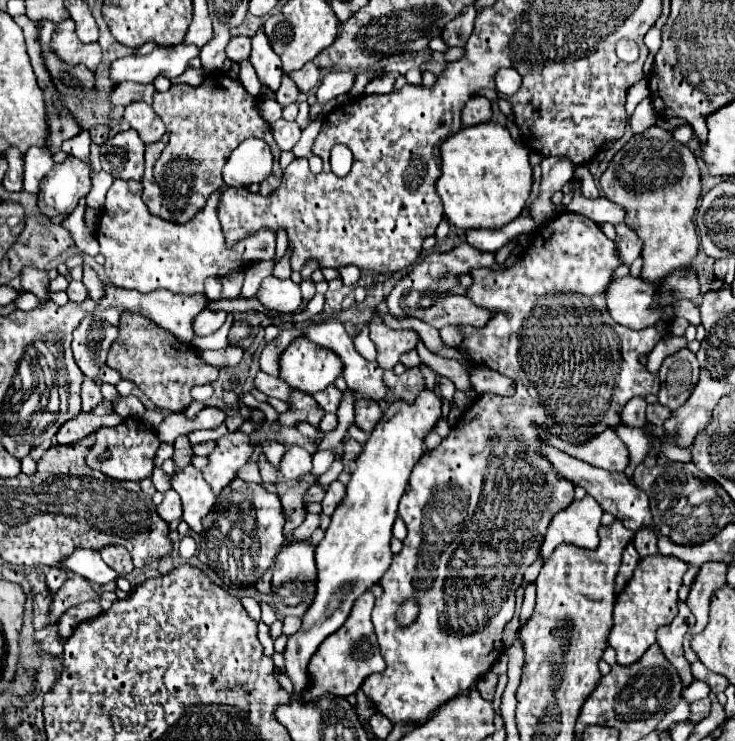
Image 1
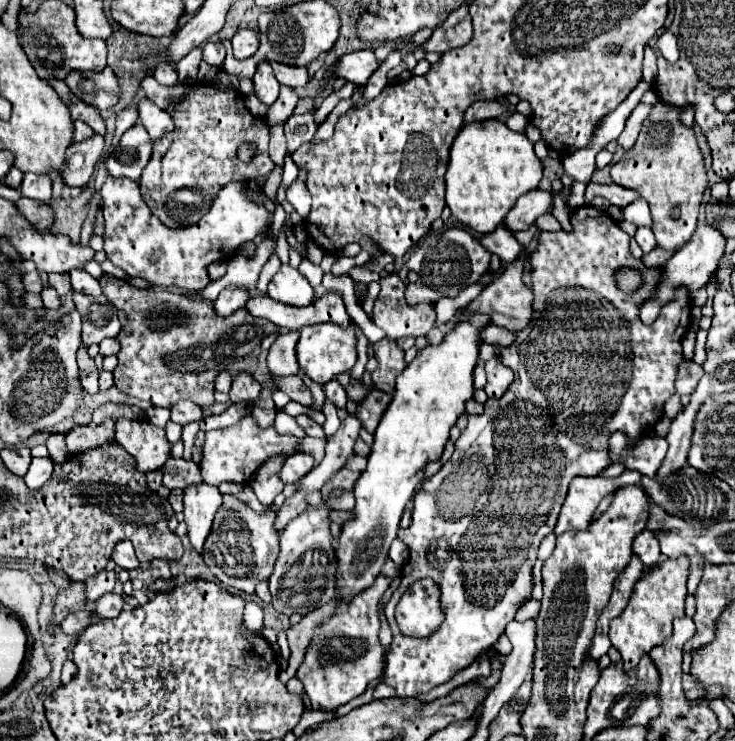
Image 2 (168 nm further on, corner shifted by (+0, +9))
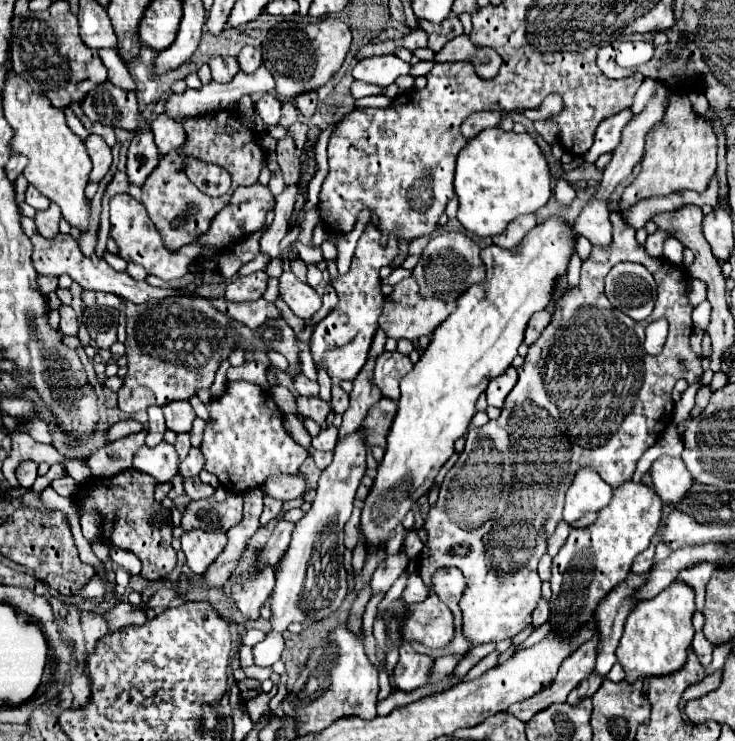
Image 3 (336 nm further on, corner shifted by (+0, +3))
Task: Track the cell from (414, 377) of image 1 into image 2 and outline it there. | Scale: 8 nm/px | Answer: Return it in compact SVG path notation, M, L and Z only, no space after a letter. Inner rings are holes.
M383 338L373 344L375 360L377 360L377 370L371 372L371 378L375 386L387 394L393 394L395 388L395 378L405 370L405 352L393 344L393 340Z

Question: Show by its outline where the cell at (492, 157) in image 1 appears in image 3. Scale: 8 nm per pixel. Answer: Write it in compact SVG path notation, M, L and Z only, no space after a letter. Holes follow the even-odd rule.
M487 128L459 152L455 194L459 198L457 218L465 230L481 238L497 236L513 218L537 212L547 204L551 196L549 164L531 134Z

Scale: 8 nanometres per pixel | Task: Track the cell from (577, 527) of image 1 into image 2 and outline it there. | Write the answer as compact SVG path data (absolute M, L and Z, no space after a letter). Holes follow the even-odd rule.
M627 470L623 472L621 476L617 478L585 478L585 476L577 476L577 480L573 480L573 484L569 486L569 492L567 492L567 500L561 508L561 514L559 514L559 520L557 520L557 526L555 526L555 534L563 534L565 530L587 530L587 526L591 524L593 520L593 512L595 508L599 506L599 502L607 496L607 494L613 494L617 488L621 488L623 484L639 484L641 480L641 474L635 472L635 470Z

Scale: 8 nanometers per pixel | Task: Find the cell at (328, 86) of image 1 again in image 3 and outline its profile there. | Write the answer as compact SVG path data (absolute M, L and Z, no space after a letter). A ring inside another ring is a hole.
M379 56L379 58L363 58L353 68L353 78L375 84L389 86L397 80L397 76L409 75L411 64L399 60L397 56Z

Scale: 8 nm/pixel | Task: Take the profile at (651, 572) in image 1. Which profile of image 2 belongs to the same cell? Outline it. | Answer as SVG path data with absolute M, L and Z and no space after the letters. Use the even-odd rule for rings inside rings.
M681 556L677 560L665 560L655 566L653 572L645 574L633 590L633 596L617 620L613 620L609 636L613 646L623 656L623 670L629 672L637 666L639 658L657 644L663 644L673 634L673 620L685 616L685 598L687 598L687 578L689 578L689 558Z

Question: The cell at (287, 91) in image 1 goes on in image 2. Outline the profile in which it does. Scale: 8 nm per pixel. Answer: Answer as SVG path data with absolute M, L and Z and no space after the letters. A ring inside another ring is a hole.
M281 86L281 94L277 98L277 102L269 108L267 112L267 124L283 124L289 120L289 116L293 116L293 110L297 106L297 100L299 96L295 94L293 88L287 88L287 86Z

